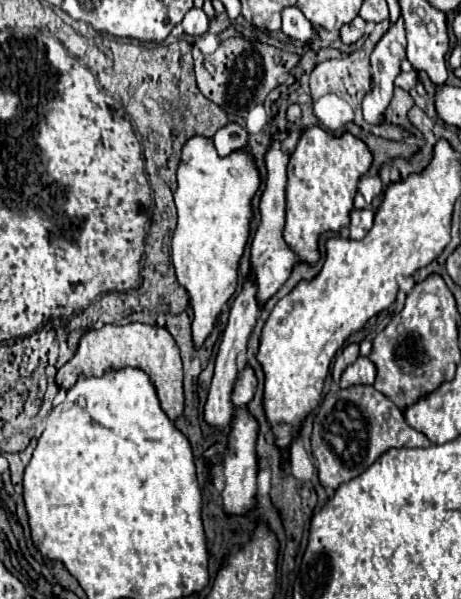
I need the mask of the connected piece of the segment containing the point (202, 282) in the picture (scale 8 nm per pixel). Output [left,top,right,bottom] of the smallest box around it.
[171,135,259,347]

